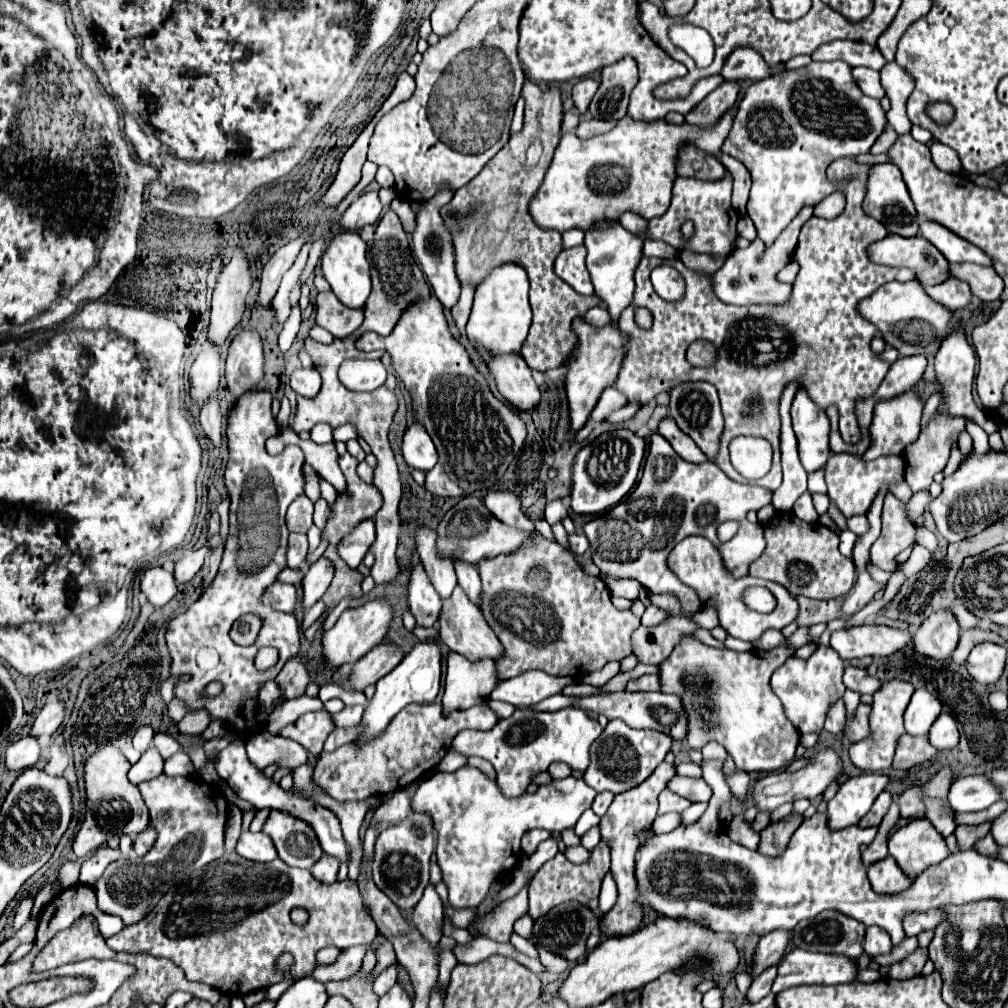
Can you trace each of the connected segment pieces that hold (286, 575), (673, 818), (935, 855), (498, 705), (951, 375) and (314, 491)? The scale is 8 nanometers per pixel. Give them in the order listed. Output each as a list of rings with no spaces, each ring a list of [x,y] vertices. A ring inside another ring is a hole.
[[[283,568],[281,574],[277,576],[279,582],[289,582],[293,586],[297,586],[303,580],[303,572],[301,570],[291,570],[291,568]]]
[[[669,812],[669,814],[663,814],[663,816],[657,816],[657,818],[655,818],[653,830],[655,830],[655,834],[663,834],[663,832],[671,832],[671,830],[679,828],[681,824],[683,824],[681,814]]]
[[[915,818],[891,834],[889,854],[897,860],[899,868],[915,880],[923,870],[947,858],[949,850],[945,838],[927,818]]]
[[[487,700],[487,706],[489,706],[491,710],[495,710],[495,712],[497,712],[499,720],[509,718],[509,716],[515,712],[515,708],[513,708],[511,704],[507,704],[507,702],[495,702],[495,700]]]
[[[955,328],[943,340],[939,352],[935,354],[935,372],[937,372],[937,382],[943,386],[943,404],[945,404],[947,414],[973,420],[989,435],[998,431],[999,427],[984,411],[975,406],[975,402],[971,398],[973,370],[975,370],[975,350],[969,346],[963,328]]]
[[[315,472],[311,474],[305,474],[305,494],[309,496],[313,503],[317,498],[320,498],[320,488],[319,488],[319,476]]]

